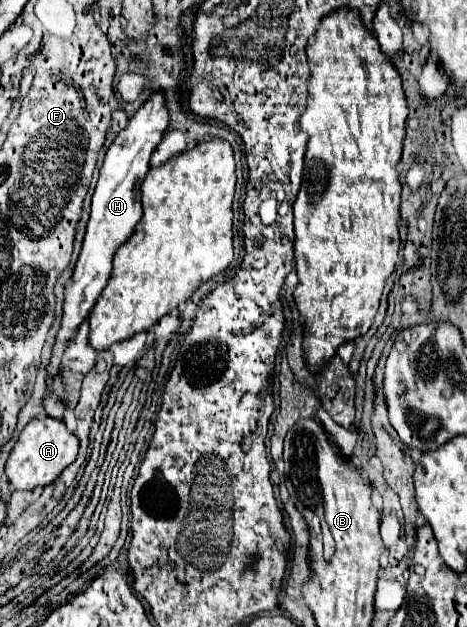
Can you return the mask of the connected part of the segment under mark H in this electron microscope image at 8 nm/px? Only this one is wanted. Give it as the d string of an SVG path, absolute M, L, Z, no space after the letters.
M160 89L134 113L128 127L118 133L118 137L106 151L106 159L100 167L100 177L98 177L98 183L92 195L92 211L90 211L88 227L86 227L84 245L82 245L78 263L74 267L72 285L66 285L66 293L64 293L66 295L64 297L64 319L62 319L62 329L56 339L52 359L50 359L50 367L48 367L50 377L58 373L60 357L62 357L62 351L68 339L72 339L76 327L88 317L88 313L94 307L94 301L98 299L100 291L106 287L106 281L112 269L112 255L116 253L118 245L122 245L122 241L128 239L130 231L140 221L140 215L142 215L140 185L150 169L150 157L154 149L158 147L158 143L162 141L168 129L168 123L170 123L170 113L166 107L166 95Z

